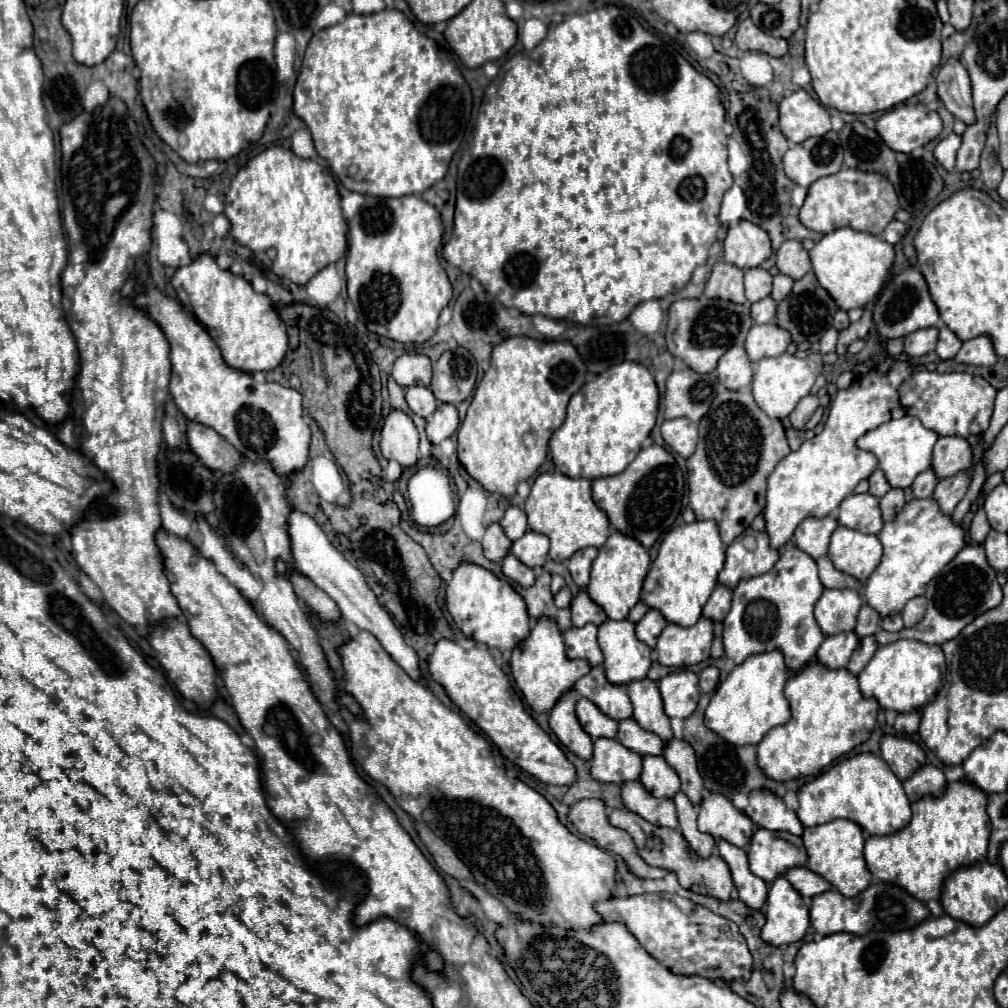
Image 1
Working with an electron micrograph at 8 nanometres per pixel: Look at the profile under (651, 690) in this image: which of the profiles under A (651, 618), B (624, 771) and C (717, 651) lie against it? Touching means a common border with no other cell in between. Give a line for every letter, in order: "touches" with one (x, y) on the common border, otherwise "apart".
A: apart
B: apart
C: apart

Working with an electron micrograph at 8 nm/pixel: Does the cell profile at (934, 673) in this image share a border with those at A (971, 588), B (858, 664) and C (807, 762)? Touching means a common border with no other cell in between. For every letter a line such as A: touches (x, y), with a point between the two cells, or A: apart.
A: touches (910, 639)
B: touches (869, 661)
C: touches (864, 696)

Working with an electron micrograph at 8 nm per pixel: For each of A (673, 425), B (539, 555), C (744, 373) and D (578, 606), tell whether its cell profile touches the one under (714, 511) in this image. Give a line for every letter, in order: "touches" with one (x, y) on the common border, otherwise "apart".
A: touches (696, 442)
B: apart
C: touches (735, 390)
D: apart

